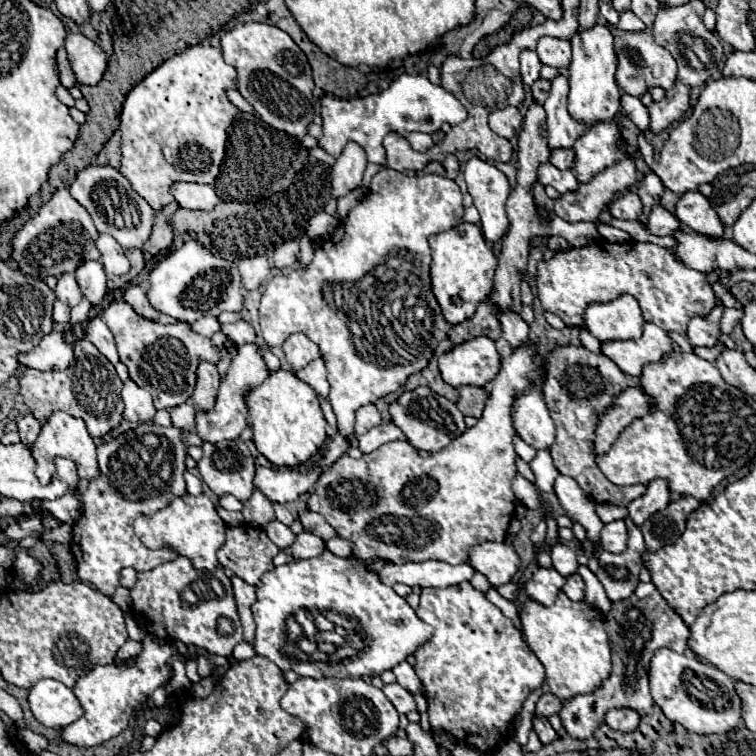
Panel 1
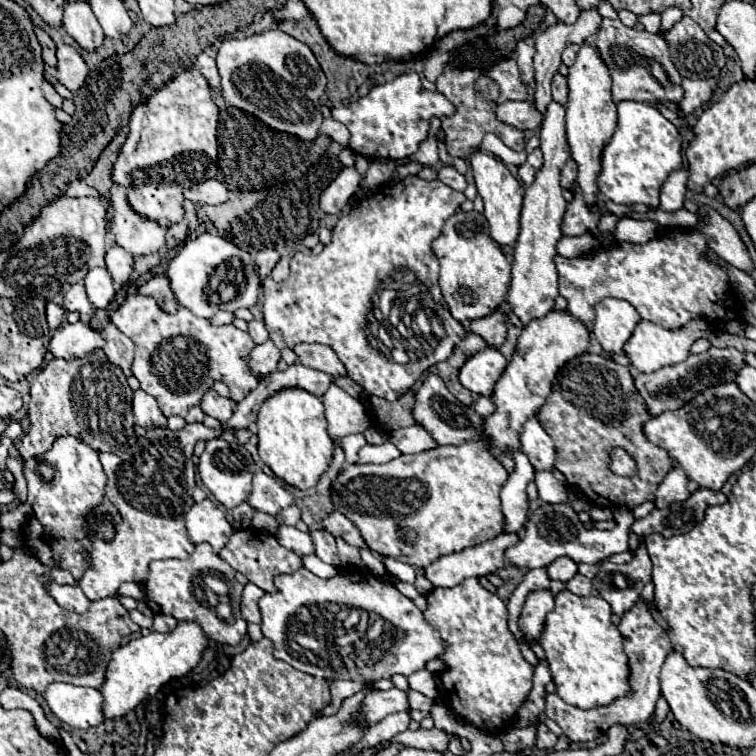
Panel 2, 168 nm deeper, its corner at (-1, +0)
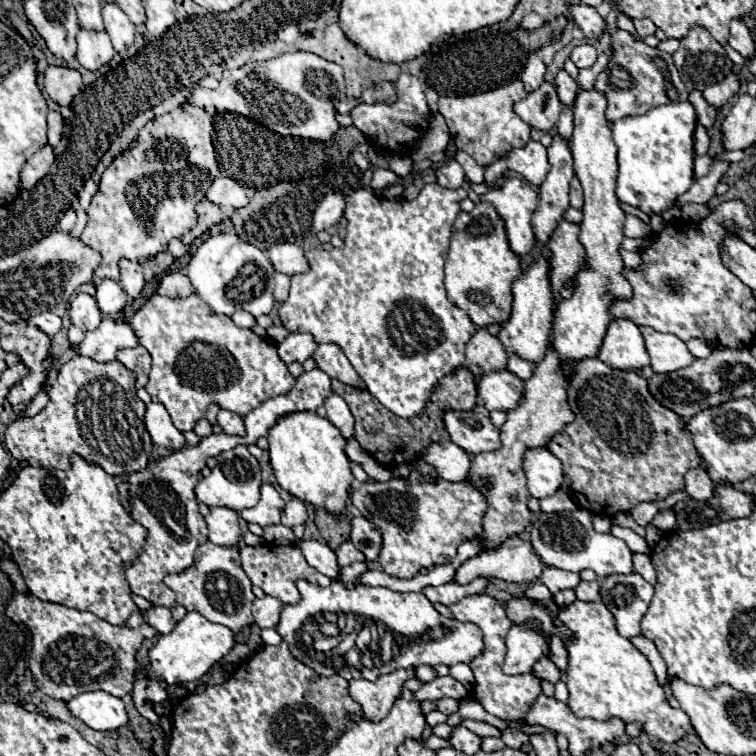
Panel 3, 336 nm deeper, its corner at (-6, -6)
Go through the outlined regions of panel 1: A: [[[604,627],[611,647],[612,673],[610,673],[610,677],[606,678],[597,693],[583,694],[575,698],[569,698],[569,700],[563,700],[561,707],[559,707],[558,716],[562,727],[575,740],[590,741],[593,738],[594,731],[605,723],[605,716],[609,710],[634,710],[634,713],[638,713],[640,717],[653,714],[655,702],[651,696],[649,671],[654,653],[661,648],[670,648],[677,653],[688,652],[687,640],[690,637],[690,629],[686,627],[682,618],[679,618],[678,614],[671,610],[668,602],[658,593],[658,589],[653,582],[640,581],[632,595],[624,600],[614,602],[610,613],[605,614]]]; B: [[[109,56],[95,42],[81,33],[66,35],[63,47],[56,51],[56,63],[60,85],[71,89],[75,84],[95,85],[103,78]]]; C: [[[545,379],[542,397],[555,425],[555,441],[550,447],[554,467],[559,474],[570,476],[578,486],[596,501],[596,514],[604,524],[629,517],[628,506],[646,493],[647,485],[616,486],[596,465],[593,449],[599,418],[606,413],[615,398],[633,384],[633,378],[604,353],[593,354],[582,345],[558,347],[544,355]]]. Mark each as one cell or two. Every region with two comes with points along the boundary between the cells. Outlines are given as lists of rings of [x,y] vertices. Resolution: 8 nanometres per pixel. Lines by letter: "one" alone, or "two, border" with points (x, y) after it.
A: one
B: two, border (63, 47), (71, 72), (77, 82)
C: two, border (597, 503), (604, 501), (626, 507)

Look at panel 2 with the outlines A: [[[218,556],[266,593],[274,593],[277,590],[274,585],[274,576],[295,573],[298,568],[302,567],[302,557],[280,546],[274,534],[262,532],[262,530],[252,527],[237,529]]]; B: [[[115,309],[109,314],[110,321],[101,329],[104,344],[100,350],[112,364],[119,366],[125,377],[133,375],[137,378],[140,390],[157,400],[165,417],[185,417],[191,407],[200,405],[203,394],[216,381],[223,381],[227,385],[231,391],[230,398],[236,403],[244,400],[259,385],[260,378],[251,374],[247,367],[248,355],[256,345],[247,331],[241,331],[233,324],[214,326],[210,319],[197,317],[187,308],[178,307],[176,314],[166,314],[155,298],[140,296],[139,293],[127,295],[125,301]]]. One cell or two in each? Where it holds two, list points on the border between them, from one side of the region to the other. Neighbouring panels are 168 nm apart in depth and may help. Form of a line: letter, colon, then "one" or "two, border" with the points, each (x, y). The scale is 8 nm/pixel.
A: one
B: two, border (109, 321), (124, 333), (133, 344), (133, 358), (130, 368), (132, 374)

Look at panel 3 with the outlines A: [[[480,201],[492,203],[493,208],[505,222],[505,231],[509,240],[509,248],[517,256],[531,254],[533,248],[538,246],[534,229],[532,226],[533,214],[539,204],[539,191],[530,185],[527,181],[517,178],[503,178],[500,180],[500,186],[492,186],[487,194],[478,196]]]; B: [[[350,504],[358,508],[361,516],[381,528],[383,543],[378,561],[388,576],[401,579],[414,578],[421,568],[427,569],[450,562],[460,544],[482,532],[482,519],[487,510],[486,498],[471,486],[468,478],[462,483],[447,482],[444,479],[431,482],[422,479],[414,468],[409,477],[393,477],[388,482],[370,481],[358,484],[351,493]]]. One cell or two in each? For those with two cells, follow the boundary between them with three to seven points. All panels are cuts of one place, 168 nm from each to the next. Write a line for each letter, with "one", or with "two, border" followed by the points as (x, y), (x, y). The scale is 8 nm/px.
A: one
B: one

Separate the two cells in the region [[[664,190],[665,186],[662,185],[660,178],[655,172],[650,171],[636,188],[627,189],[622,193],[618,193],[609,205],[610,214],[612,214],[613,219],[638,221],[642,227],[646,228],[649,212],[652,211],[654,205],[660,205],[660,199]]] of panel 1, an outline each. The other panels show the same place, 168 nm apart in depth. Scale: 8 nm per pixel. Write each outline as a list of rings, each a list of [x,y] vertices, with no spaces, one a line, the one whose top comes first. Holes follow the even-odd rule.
[[[650,171],[636,186],[638,197],[643,202],[642,214],[637,218],[642,227],[647,227],[649,212],[652,211],[654,205],[660,205],[664,190],[665,186],[653,171]]]
[[[631,188],[618,193],[609,205],[613,219],[635,220],[642,214],[643,202],[638,197],[636,188]]]

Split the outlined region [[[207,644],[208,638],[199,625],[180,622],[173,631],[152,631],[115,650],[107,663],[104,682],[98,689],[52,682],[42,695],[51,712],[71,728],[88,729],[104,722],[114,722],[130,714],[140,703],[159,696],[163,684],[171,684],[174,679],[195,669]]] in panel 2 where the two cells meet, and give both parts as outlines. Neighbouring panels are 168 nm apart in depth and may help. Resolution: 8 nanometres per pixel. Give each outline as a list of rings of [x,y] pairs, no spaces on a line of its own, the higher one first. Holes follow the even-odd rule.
[[[194,622],[177,623],[175,630],[168,632],[152,631],[140,638],[131,640],[125,646],[120,646],[111,656],[107,663],[105,679],[98,688],[102,694],[102,714],[105,722],[114,722],[114,720],[125,717],[130,714],[141,703],[153,696],[159,696],[159,688],[167,682],[173,683],[174,679],[186,676],[192,669],[198,666],[202,653],[207,648],[208,638],[203,634],[201,627]]]
[[[52,682],[42,695],[51,712],[71,728],[88,729],[105,722],[99,689]]]

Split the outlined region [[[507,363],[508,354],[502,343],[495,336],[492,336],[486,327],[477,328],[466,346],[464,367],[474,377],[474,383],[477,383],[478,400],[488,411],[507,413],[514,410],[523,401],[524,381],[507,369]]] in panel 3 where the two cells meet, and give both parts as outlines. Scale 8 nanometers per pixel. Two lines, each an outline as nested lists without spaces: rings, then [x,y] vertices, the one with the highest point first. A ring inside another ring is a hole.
[[[486,327],[477,328],[466,346],[464,363],[466,370],[474,377],[474,383],[480,381],[485,373],[507,369],[507,363],[508,354],[502,343]]]
[[[508,369],[485,373],[477,382],[477,397],[488,411],[514,410],[523,401],[524,381]]]

